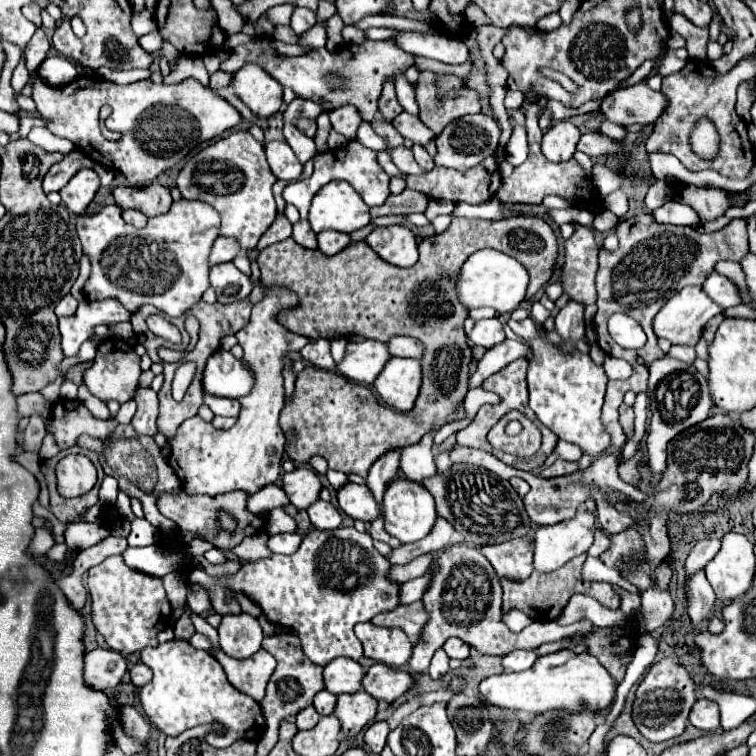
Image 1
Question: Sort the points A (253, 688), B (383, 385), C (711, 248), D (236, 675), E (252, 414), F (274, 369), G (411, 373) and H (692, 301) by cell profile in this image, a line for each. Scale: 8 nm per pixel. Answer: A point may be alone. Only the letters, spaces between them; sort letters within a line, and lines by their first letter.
A D
B G
C
E F
H

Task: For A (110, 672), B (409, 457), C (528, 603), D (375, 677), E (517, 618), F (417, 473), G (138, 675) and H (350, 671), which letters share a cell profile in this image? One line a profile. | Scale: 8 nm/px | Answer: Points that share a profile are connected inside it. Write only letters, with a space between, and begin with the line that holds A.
A
B F
C
D
E
G
H

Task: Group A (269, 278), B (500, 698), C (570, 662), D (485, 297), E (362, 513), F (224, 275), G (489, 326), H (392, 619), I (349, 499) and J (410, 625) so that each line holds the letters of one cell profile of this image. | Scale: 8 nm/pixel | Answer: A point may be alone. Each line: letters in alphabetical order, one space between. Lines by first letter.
A
B C
D
E I
F
G
H J

